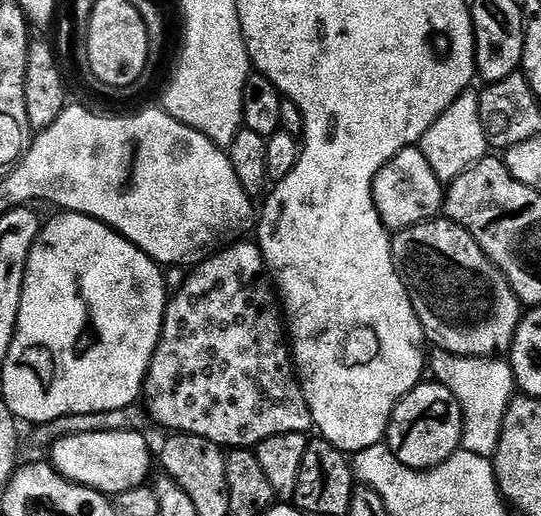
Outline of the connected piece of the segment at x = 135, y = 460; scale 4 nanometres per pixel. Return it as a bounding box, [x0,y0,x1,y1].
[51,431,149,497]

